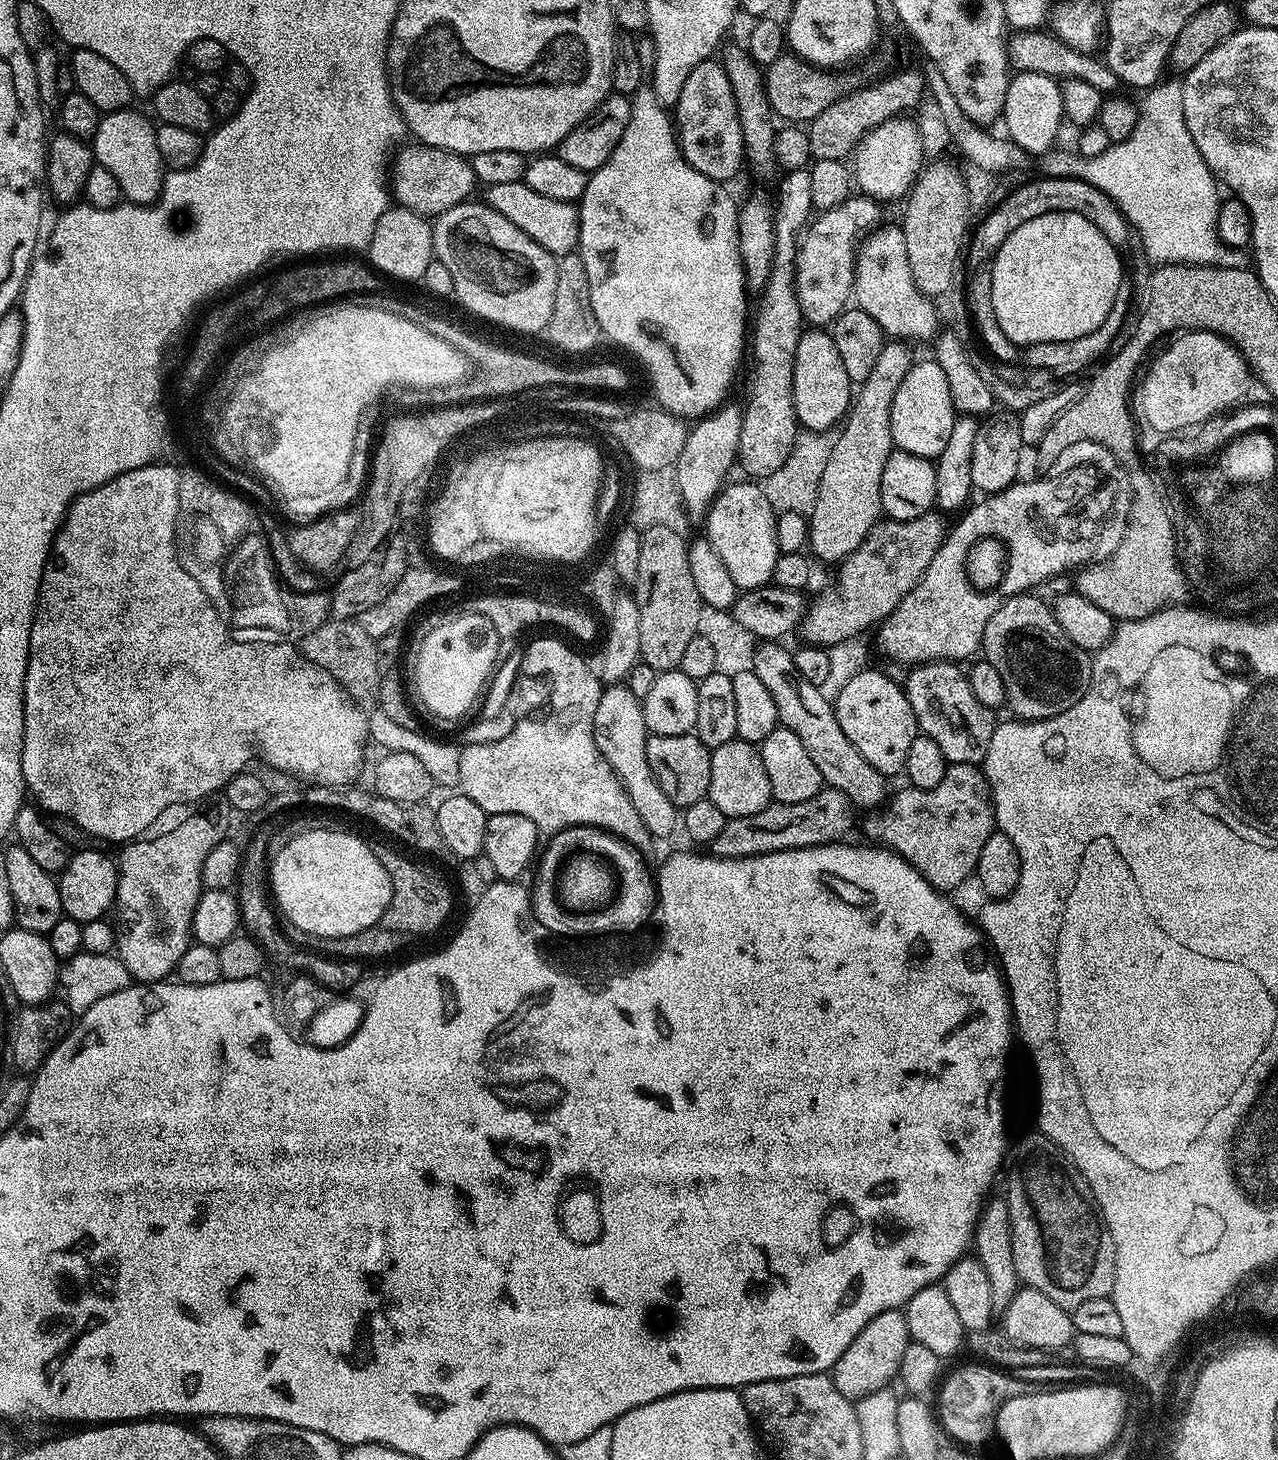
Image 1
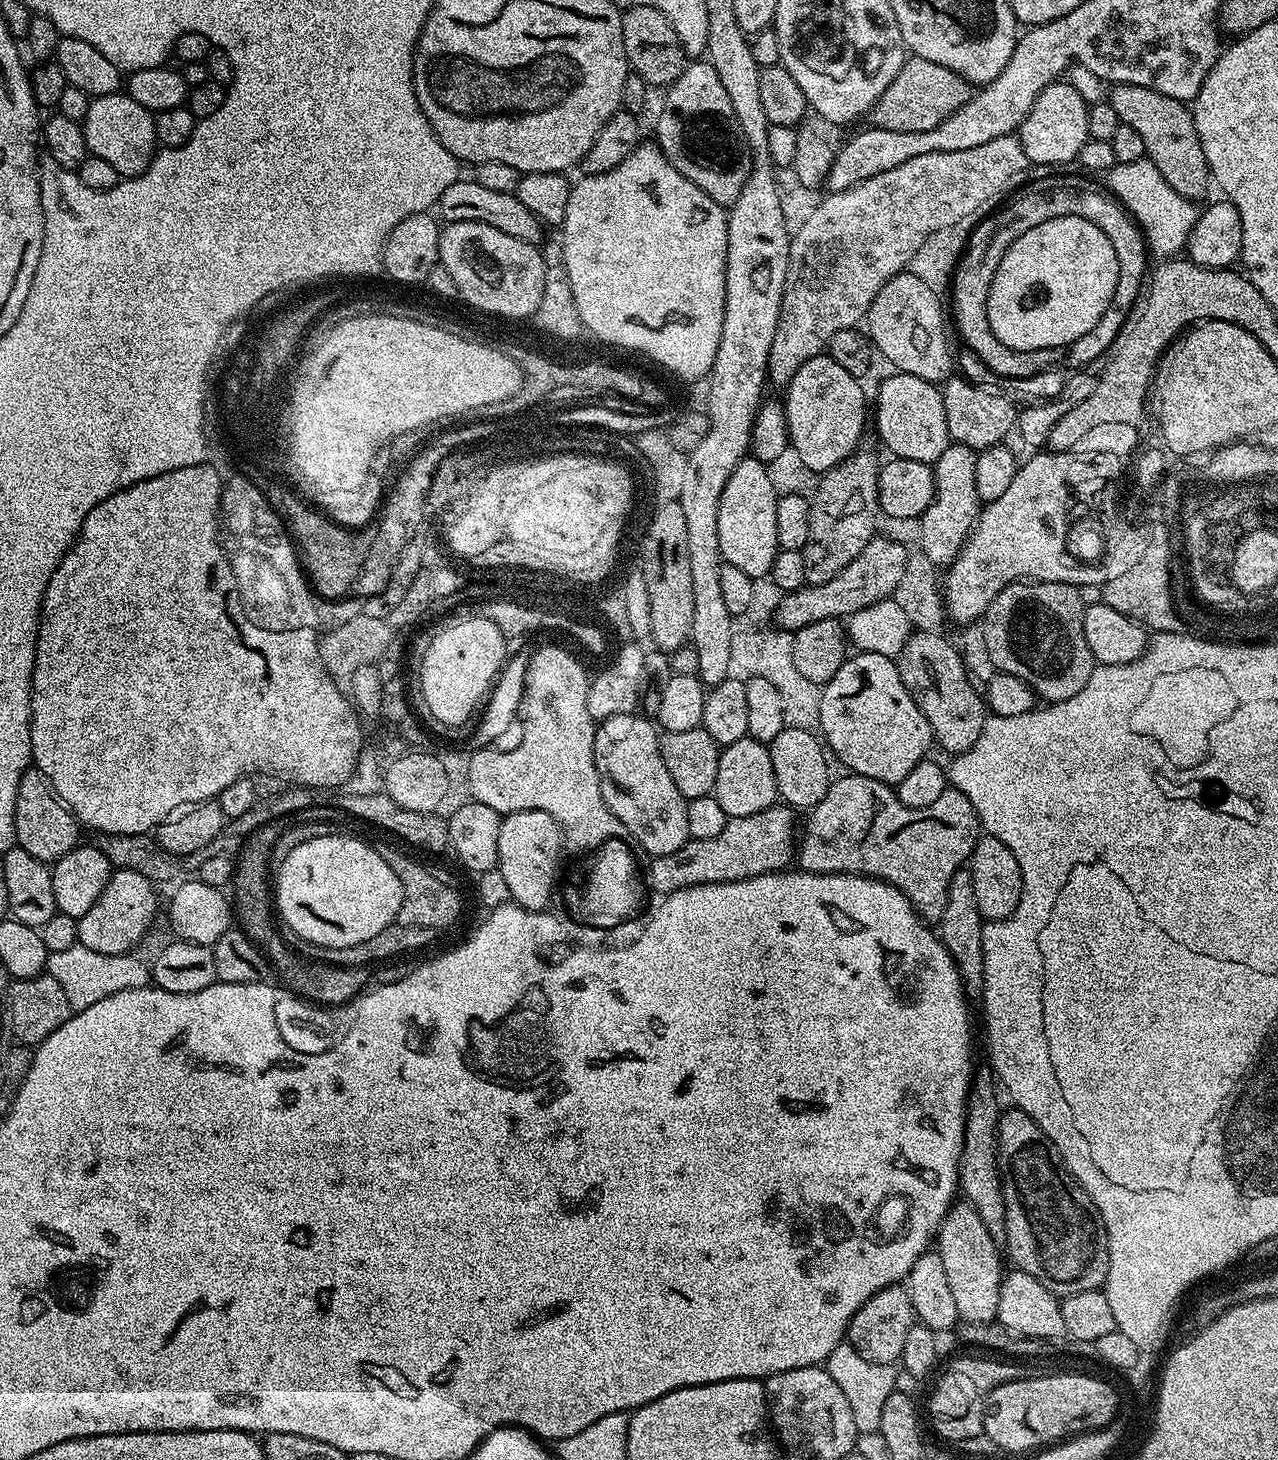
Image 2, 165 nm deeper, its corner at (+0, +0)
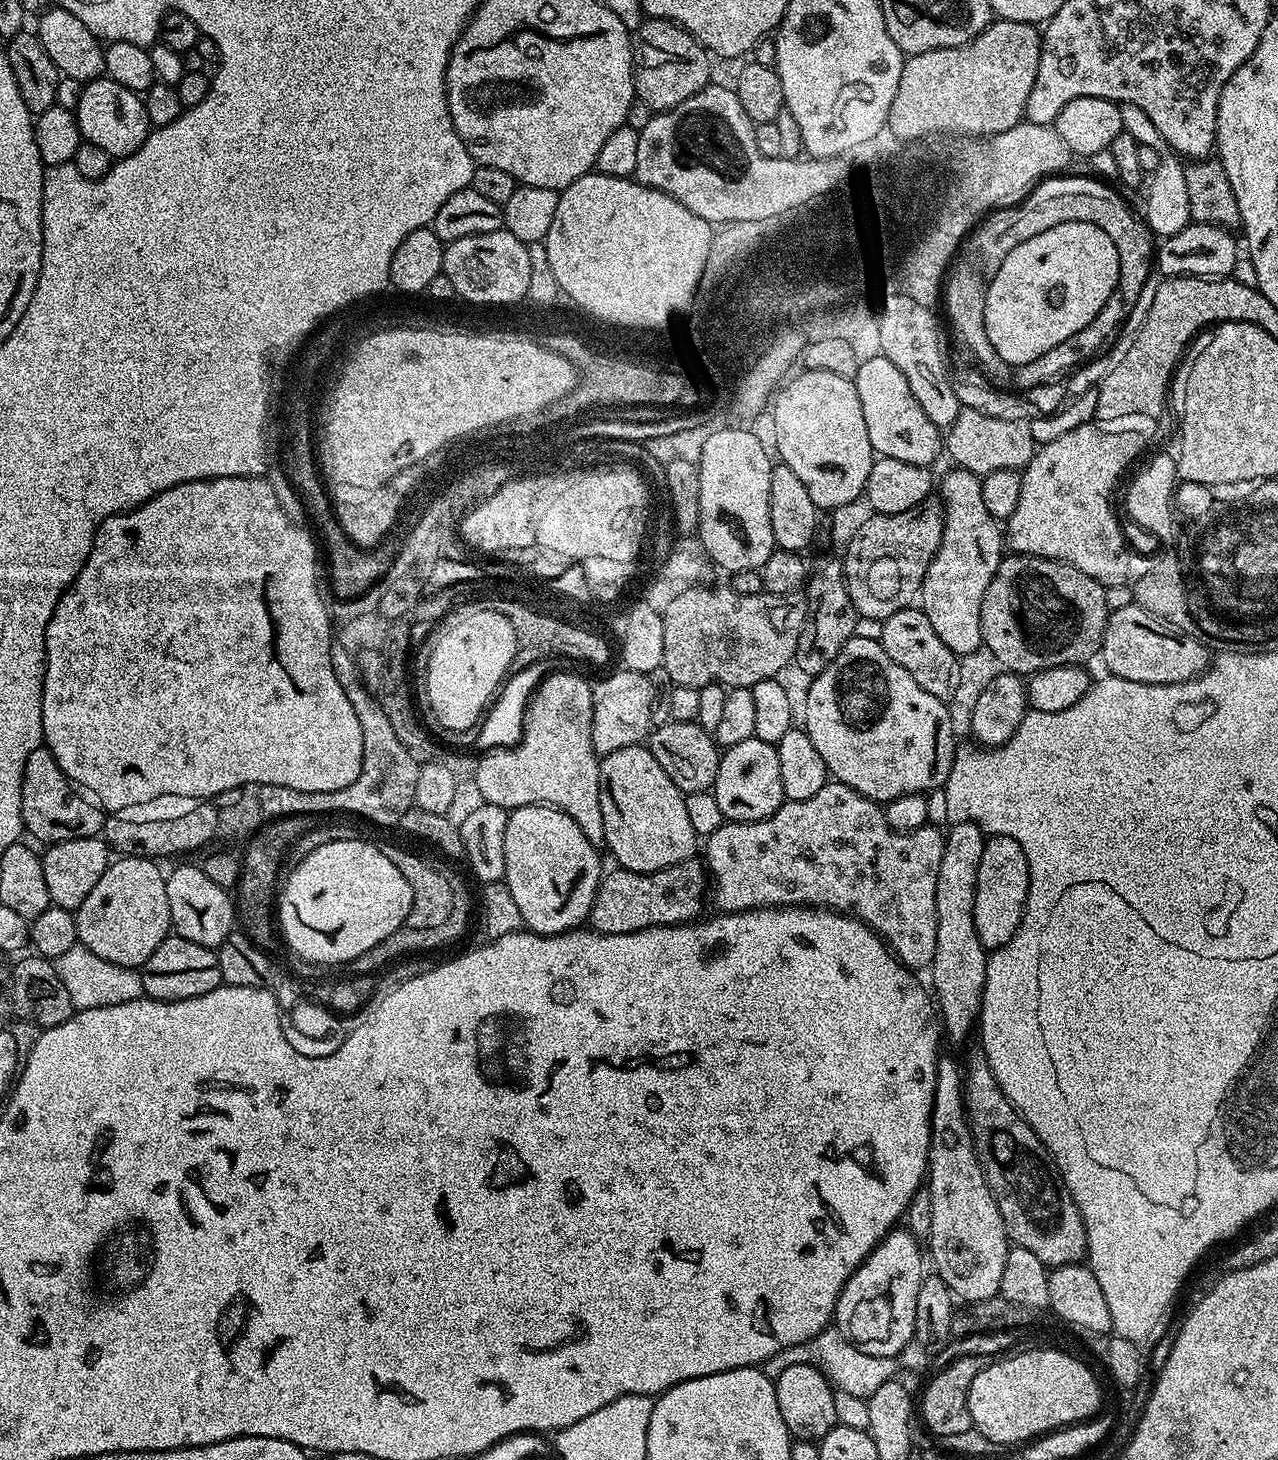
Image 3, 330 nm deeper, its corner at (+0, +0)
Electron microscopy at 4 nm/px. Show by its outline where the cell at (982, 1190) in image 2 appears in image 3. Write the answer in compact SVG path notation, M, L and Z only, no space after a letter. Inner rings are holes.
M969 820L951 825L944 837L942 866L938 866L938 938L930 965L933 988L931 991L934 993L934 1004L942 1021L943 1035L948 1035L956 1044L962 1043L971 1032L973 1035L980 1015L980 1003L984 997L989 953L982 946L978 930L974 926L974 890L985 839L985 832Z

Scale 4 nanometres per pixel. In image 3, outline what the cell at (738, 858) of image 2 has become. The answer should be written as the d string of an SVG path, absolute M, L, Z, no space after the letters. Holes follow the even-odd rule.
M689 858L680 864L657 872L631 872L619 866L613 869L613 872L605 871L601 875L600 888L596 891L596 897L592 903L590 924L602 935L630 934L643 928L660 928L663 924L687 924L701 915L699 914L700 895L703 892L705 895L706 892L706 868L699 859Z

